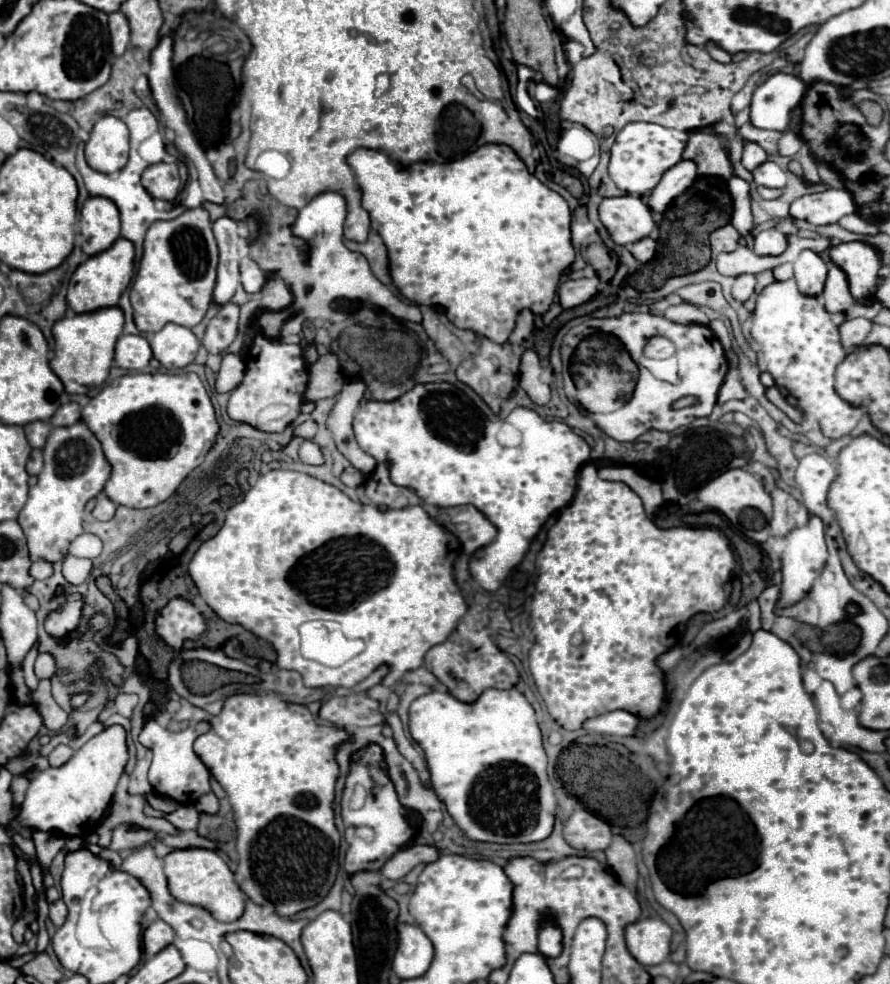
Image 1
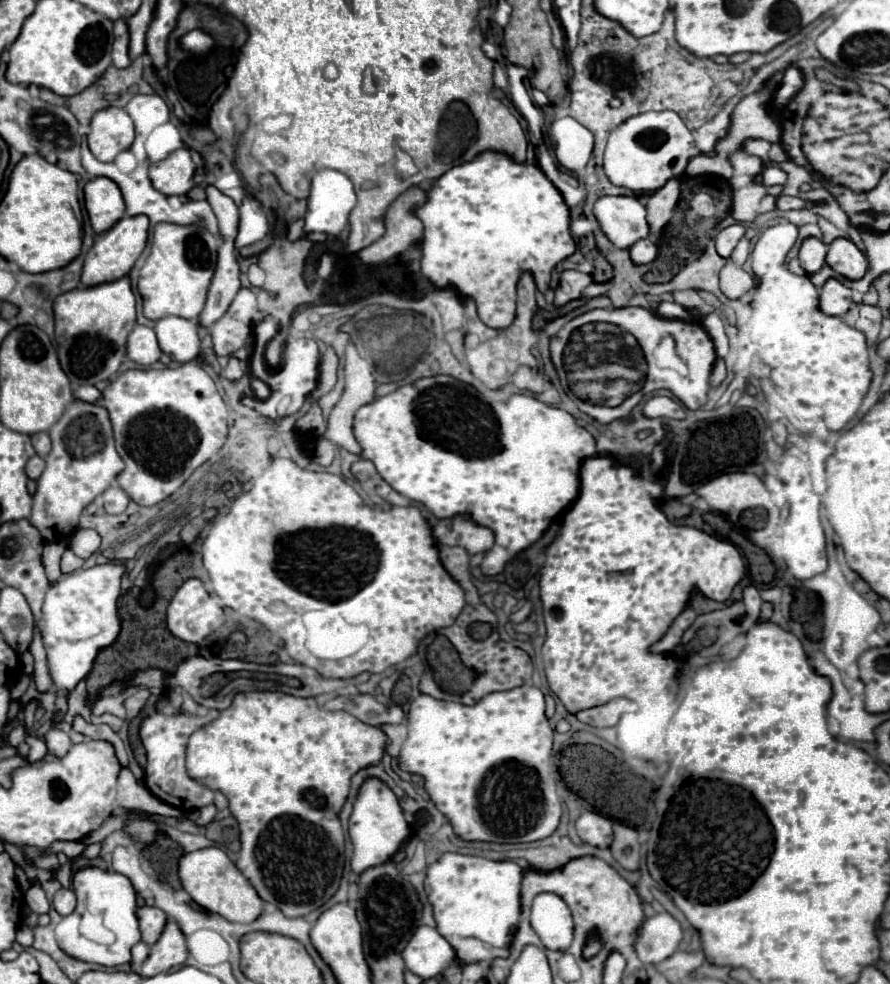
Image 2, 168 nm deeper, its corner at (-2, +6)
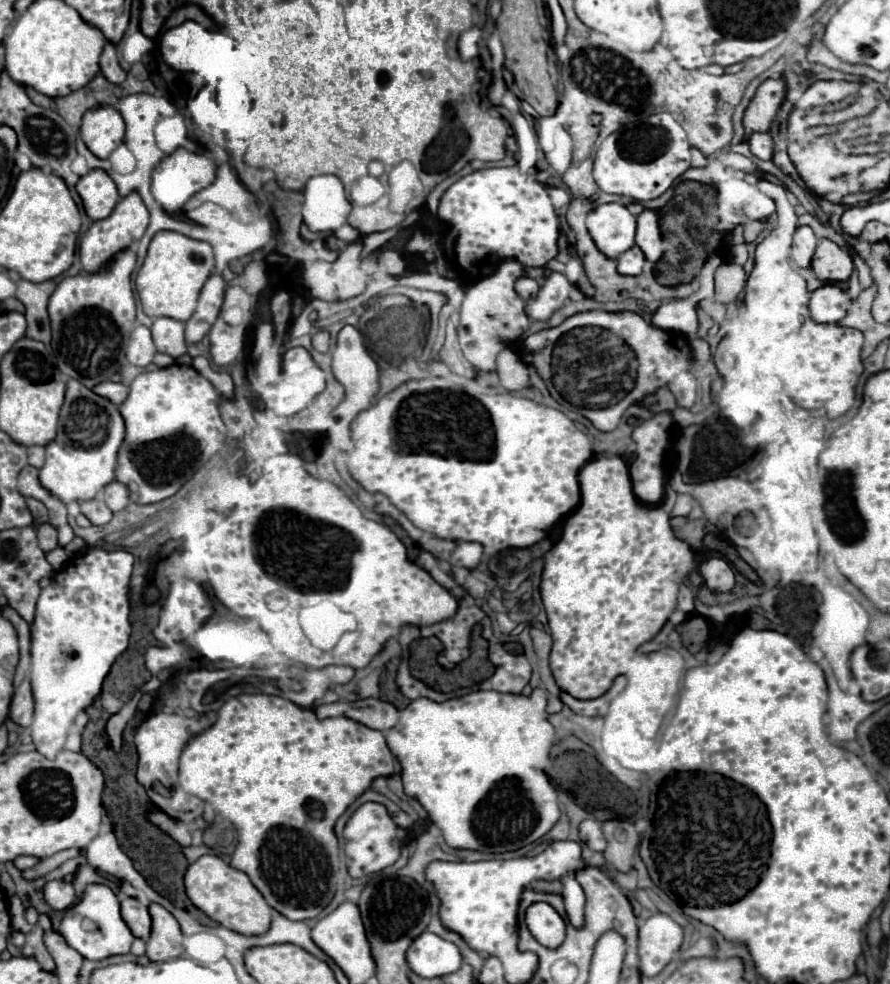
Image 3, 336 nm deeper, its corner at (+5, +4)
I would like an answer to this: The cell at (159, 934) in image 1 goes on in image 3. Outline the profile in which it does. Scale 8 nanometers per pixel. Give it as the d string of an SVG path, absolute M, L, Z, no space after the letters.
M124 897L120 911L122 911L122 919L130 927L132 935L146 941L150 937L150 925L152 925L152 919L150 919L150 913L148 913L148 905L138 901L138 899Z

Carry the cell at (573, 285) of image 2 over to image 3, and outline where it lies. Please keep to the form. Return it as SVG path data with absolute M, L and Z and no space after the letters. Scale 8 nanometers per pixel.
M552 273L546 283L542 285L540 293L526 303L526 313L530 319L544 321L548 319L556 309L560 309L566 299L570 297L570 281L562 273Z

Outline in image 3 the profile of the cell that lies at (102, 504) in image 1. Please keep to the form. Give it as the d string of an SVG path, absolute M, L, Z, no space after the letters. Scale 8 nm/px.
M112 481L112 483L108 483L108 485L104 487L102 499L104 499L104 503L108 505L108 509L114 511L114 513L120 511L120 509L124 509L124 507L130 503L130 497L128 497L126 487L124 487L122 483L118 483L118 481Z

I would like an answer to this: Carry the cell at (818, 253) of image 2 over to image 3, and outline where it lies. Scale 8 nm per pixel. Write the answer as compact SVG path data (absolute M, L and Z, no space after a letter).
M798 227L792 241L792 257L798 263L798 267L810 267L812 255L818 247L818 239L814 237L810 227Z

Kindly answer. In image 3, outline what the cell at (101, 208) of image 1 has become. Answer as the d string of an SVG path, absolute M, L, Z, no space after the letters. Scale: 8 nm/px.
M94 169L80 177L76 191L80 193L84 211L92 221L106 219L106 215L110 215L114 209L114 203L120 199L114 181L102 169Z

